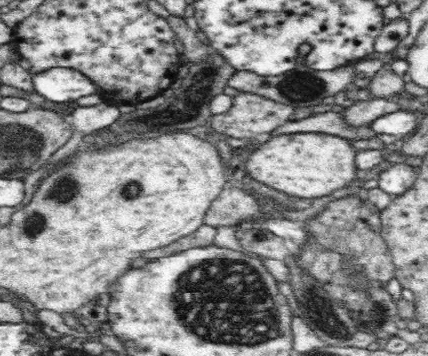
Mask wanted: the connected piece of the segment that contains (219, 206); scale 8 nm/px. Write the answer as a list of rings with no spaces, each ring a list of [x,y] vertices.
[[[229,185],[225,187],[220,195],[211,203],[206,212],[204,223],[212,227],[228,225],[233,227],[246,219],[260,213],[260,207],[254,197],[250,197],[241,186]]]

